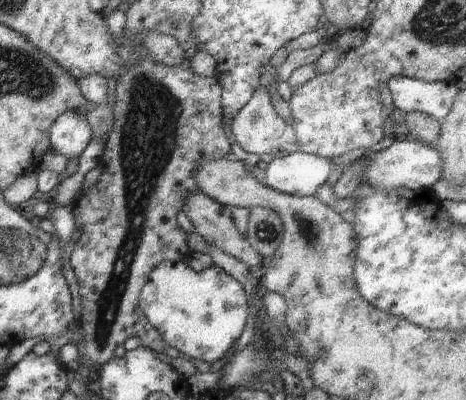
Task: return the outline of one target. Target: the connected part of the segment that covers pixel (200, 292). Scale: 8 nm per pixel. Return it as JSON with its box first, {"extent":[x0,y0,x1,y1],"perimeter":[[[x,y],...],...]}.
{"extent":[139,262,248,364],"perimeter":[[[161,262],[146,279],[142,286],[139,304],[141,311],[145,313],[147,320],[153,328],[161,334],[161,338],[167,342],[172,353],[181,352],[195,360],[206,360],[221,364],[232,352],[235,342],[241,336],[247,323],[248,299],[240,282],[229,276],[217,265],[195,272],[188,263],[184,262]]]}

